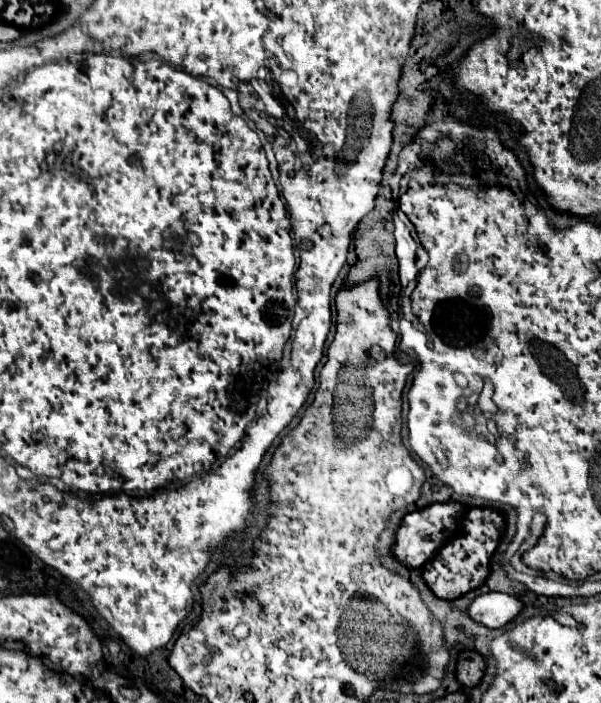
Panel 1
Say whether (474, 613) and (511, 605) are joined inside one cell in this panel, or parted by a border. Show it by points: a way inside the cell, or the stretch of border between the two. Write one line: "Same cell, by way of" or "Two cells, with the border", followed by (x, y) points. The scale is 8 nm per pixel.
Same cell, by way of (502, 607)

